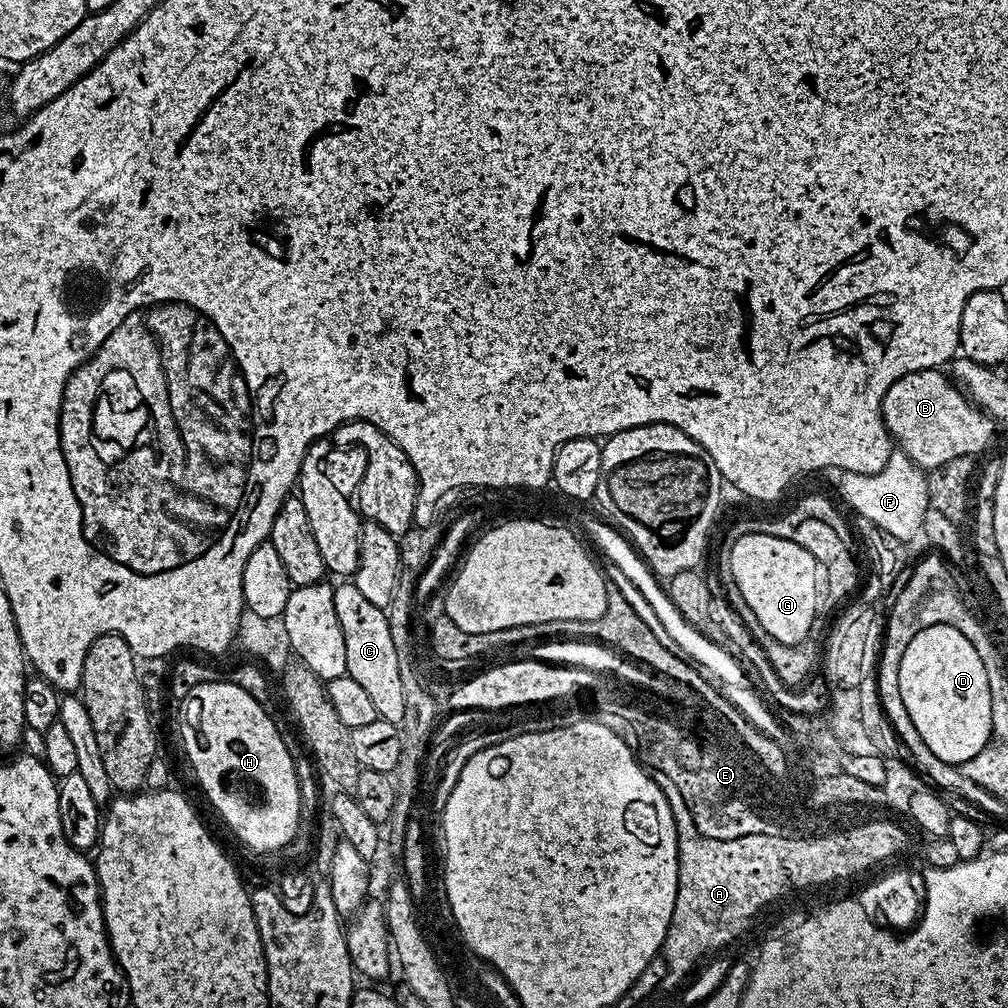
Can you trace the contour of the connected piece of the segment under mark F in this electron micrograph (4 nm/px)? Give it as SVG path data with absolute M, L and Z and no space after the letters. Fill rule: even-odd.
M893 451L886 466L874 474L846 472L839 478L840 492L845 502L853 508L853 513L868 518L886 537L896 542L905 542L922 528L923 516L929 510L928 477L906 453Z

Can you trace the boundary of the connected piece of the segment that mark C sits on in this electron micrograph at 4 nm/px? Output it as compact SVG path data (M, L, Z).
M355 582L337 583L332 593L338 626L342 626L342 638L346 638L346 675L354 678L354 682L366 690L370 702L374 702L374 710L379 719L403 725L408 707L398 670L398 650L394 646L394 638L390 638L387 611L368 601Z

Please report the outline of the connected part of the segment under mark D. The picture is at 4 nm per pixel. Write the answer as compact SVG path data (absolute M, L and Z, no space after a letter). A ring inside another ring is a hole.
M932 624L924 626L906 646L902 654L902 662L898 670L898 690L902 690L902 706L906 714L910 714L910 722L914 722L914 732L926 746L930 746L945 766L959 766L974 754L981 752L992 737L992 702L990 682L986 678L986 666L980 657L981 649L970 646L970 638L960 632L956 624Z

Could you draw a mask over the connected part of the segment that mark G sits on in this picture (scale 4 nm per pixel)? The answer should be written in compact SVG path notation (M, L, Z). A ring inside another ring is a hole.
M750 533L734 542L730 550L730 566L727 571L732 575L740 596L746 607L752 611L752 616L759 628L766 630L770 638L780 644L800 646L812 632L812 623L816 620L816 572L818 576L818 561L802 546L786 537L771 537L770 534Z

